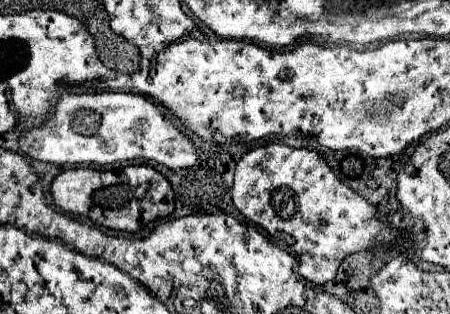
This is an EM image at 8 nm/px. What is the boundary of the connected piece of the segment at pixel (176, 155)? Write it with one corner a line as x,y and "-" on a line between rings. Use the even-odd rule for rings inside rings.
133,92
63,94
55,106
55,112
45,124
21,134
19,146
27,156
51,164
99,164
99,166
111,162
127,162
127,160
153,160
157,164
167,166
169,170
191,168
199,160
197,150
193,142
187,138
187,134
183,134
171,118
161,114
159,108
141,94
133,94

